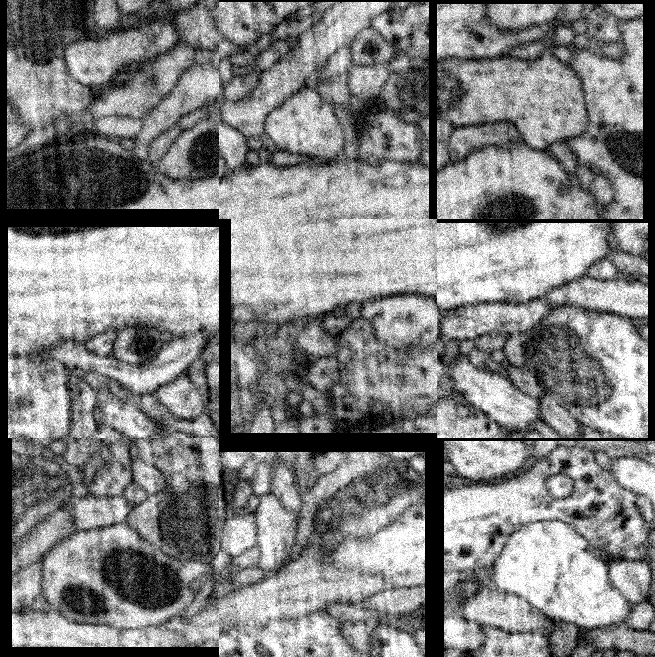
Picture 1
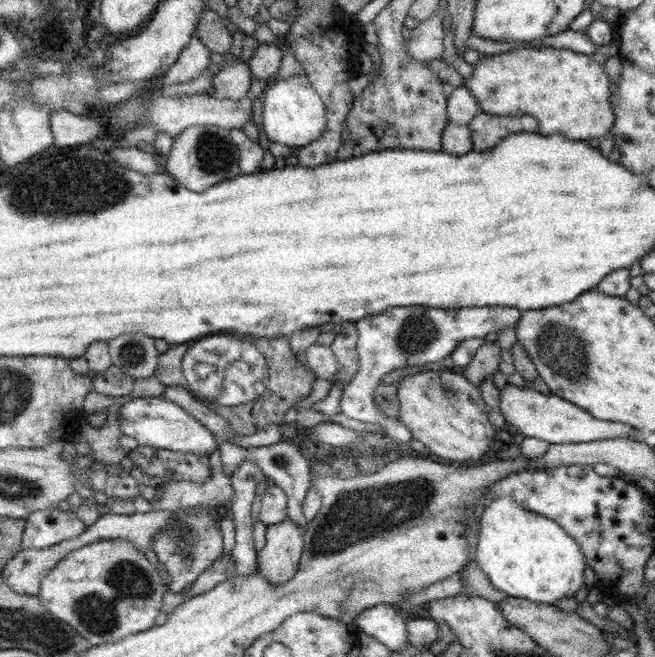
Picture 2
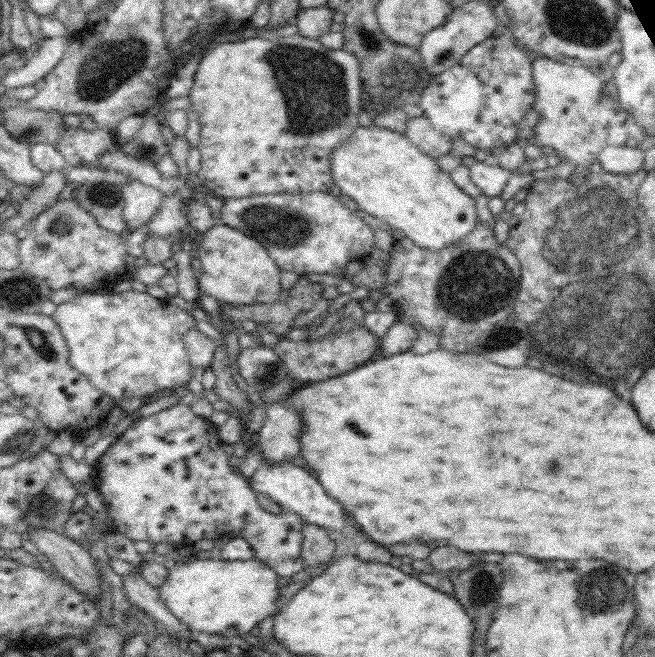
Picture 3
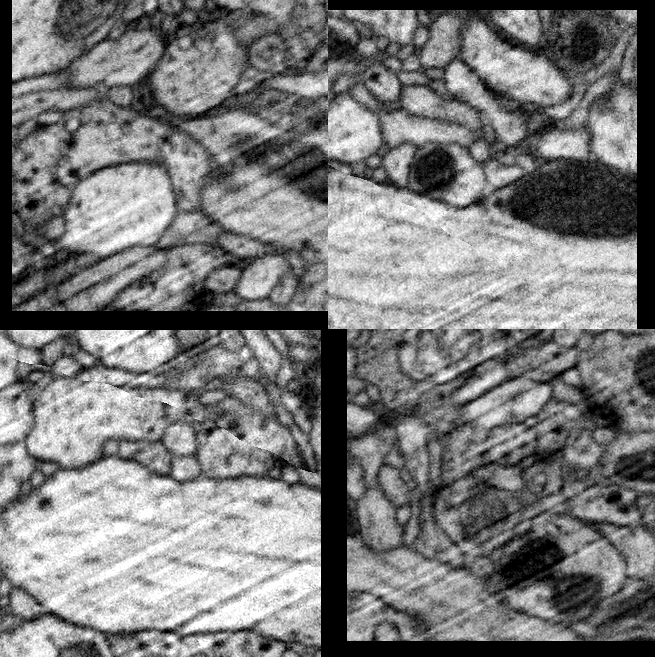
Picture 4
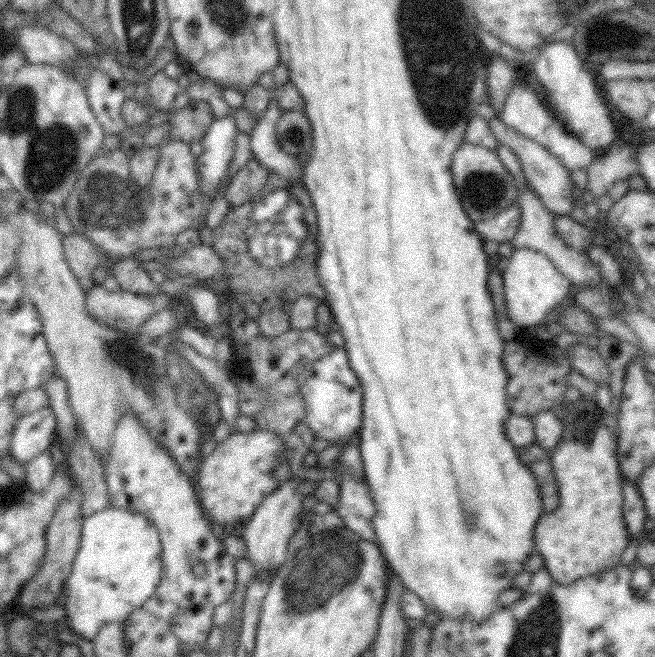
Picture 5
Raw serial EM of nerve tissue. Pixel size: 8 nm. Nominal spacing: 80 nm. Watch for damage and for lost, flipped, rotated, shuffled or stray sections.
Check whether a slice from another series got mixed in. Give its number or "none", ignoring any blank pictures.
3

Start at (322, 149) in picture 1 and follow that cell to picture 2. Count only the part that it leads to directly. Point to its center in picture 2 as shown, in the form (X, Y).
(292, 114)

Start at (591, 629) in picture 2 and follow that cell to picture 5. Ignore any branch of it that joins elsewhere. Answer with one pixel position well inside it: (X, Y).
(63, 536)

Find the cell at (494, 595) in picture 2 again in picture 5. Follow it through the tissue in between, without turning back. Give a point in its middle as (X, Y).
(90, 477)

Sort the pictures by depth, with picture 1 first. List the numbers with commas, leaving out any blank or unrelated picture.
1, 5, 4, 2

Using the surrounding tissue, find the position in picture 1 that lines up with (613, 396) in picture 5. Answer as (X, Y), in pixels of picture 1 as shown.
(416, 52)

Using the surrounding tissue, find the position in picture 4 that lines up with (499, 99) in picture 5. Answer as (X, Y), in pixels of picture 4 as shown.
(529, 149)

